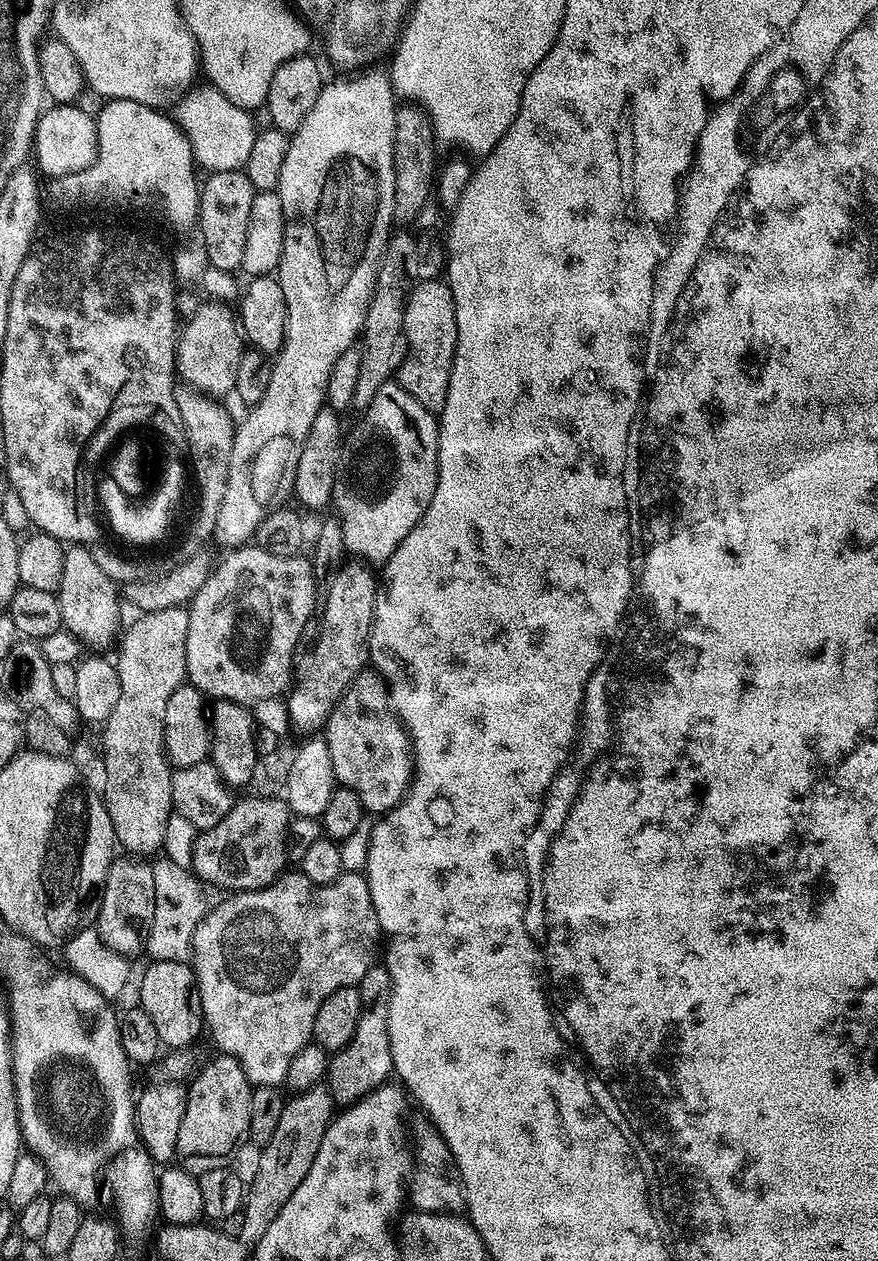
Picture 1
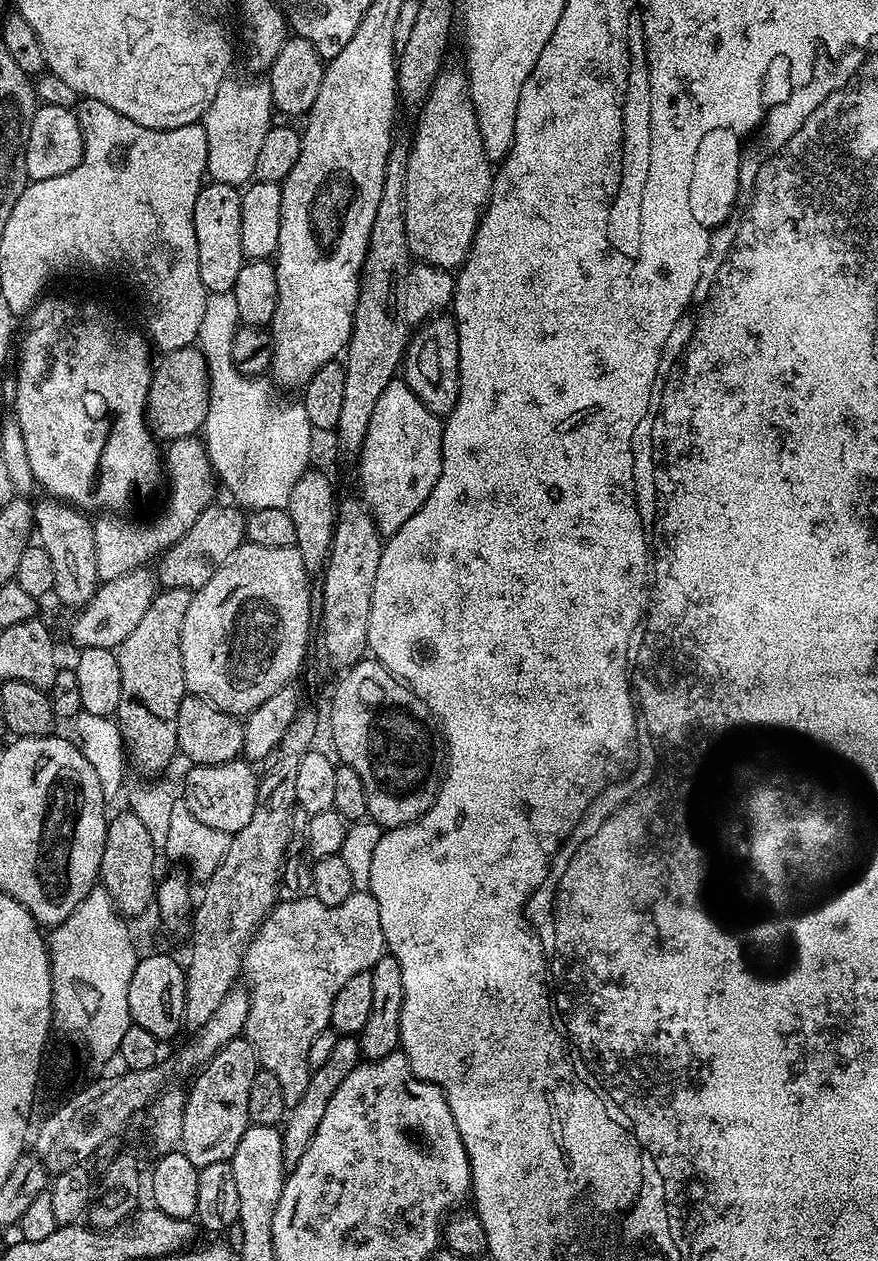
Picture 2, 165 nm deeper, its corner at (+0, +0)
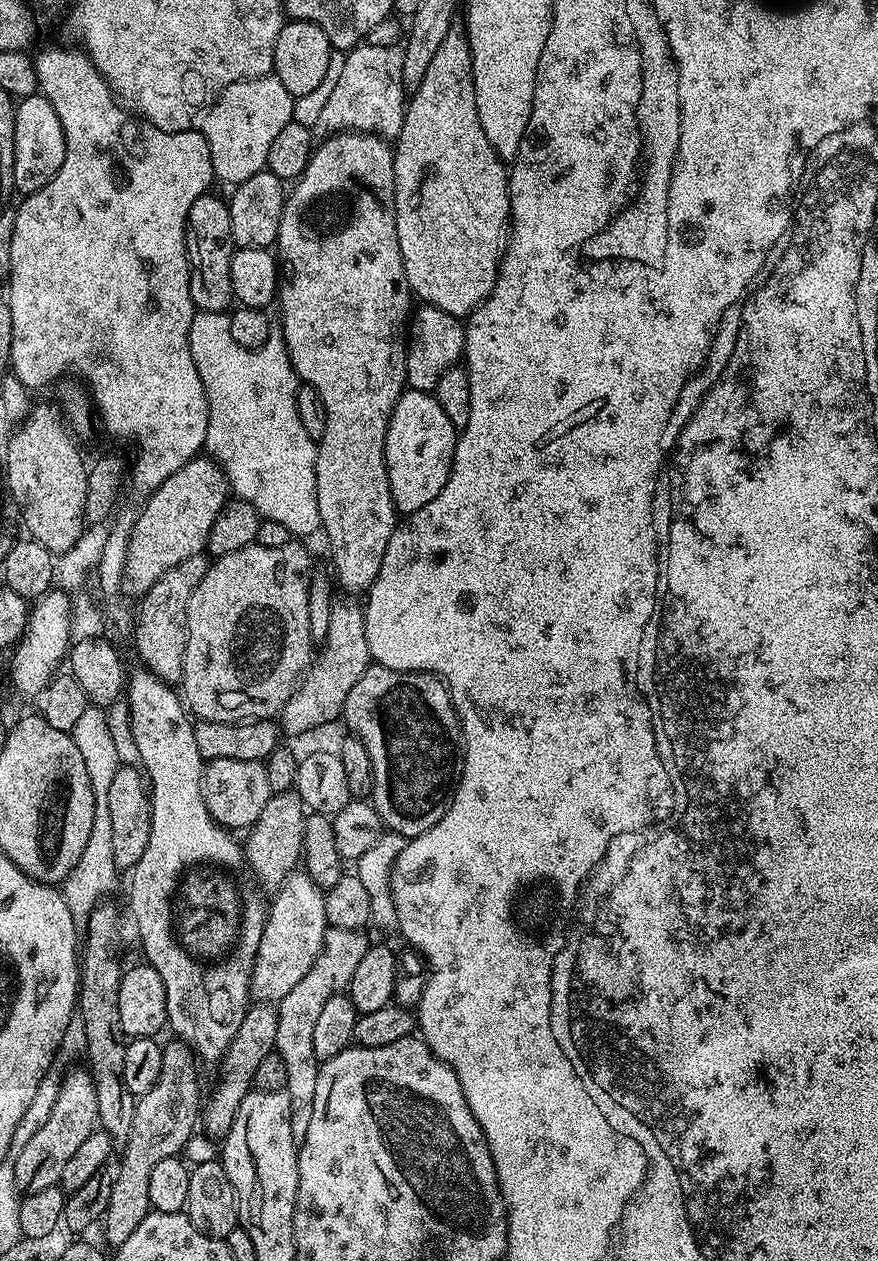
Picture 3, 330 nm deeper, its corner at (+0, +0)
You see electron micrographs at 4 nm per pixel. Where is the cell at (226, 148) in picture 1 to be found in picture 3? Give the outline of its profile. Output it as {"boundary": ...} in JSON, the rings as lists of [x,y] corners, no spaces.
{"boundary":[[[274,74],[240,80],[224,88],[200,122],[200,131],[210,146],[213,175],[219,181],[221,179],[235,186],[263,171],[271,143],[282,127],[293,121],[294,101],[295,97]]]}

